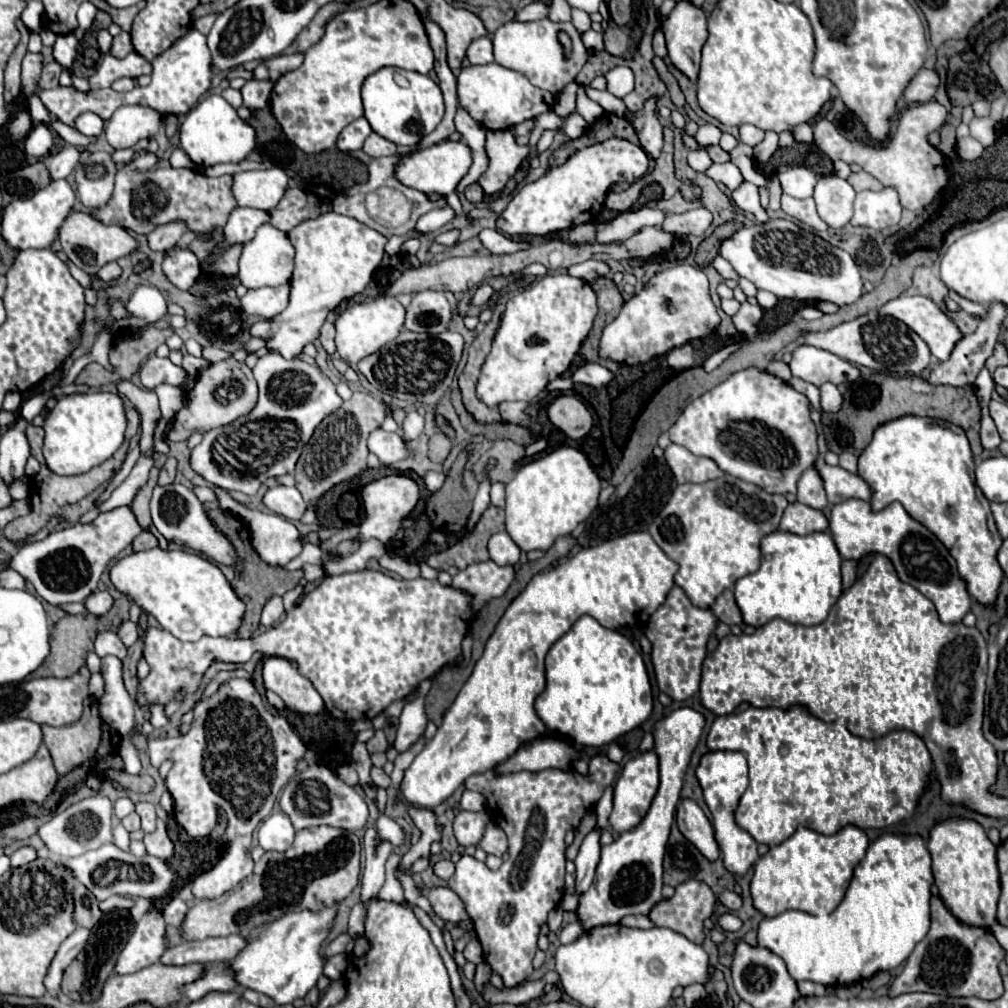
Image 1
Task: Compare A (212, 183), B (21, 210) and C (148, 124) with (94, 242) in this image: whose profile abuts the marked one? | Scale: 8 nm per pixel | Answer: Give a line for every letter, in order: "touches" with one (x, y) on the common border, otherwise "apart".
A: touches (108, 224)
B: touches (63, 222)
C: apart

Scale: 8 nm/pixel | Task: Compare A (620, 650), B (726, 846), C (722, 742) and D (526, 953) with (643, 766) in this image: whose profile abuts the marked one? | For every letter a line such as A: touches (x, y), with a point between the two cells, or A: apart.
A: apart
B: apart
C: apart
D: touches (617, 774)

